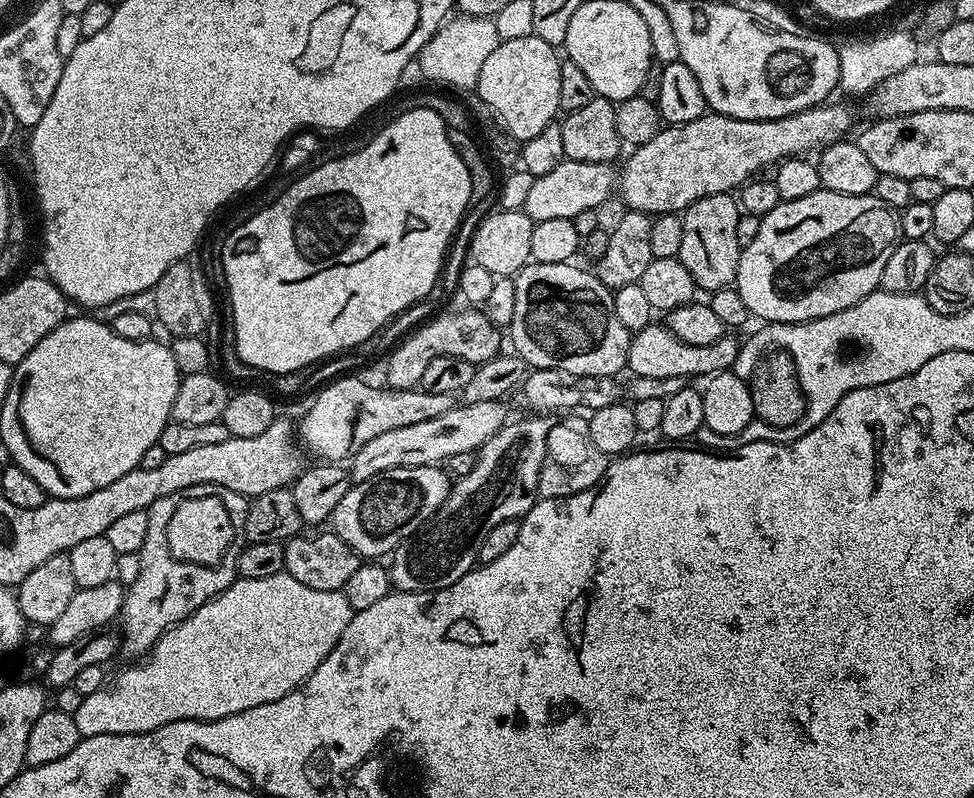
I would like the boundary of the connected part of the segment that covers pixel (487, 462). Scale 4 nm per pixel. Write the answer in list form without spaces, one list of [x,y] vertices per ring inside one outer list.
[[[530,414],[534,416],[528,416],[525,420],[516,420],[508,422],[503,428],[498,430],[492,438],[490,438],[484,445],[476,452],[476,461],[474,462],[474,470],[470,470],[470,474],[459,477],[451,485],[446,502],[441,508],[434,513],[434,515],[423,524],[423,526],[414,533],[409,540],[405,540],[402,545],[402,550],[397,551],[395,555],[391,557],[392,564],[390,563],[390,584],[395,591],[398,592],[433,592],[439,588],[445,588],[450,586],[454,582],[458,582],[458,578],[462,578],[466,573],[471,572],[474,565],[479,561],[480,551],[482,550],[482,542],[486,542],[486,534],[490,534],[490,530],[494,530],[494,526],[499,526],[501,522],[507,520],[520,520],[526,515],[529,510],[533,508],[538,499],[538,478],[540,477],[540,471],[542,470],[542,462],[546,458],[546,438],[550,434],[550,430],[553,426],[553,421],[547,415],[544,414]]]

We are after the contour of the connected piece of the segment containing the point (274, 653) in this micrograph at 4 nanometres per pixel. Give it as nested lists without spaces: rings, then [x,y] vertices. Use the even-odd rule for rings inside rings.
[[[285,571],[270,574],[270,578],[246,578],[245,580],[237,578],[229,588],[222,590],[222,594],[218,594],[210,602],[206,602],[193,616],[187,616],[185,620],[173,624],[167,632],[163,632],[147,656],[139,662],[129,663],[132,665],[129,668],[122,669],[113,680],[111,677],[107,686],[99,688],[94,694],[86,696],[82,706],[78,706],[78,710],[72,715],[74,726],[78,726],[81,737],[97,736],[98,734],[142,734],[143,732],[153,732],[155,728],[161,728],[170,722],[178,722],[179,720],[221,720],[230,714],[242,714],[242,710],[262,706],[266,702],[278,702],[278,698],[282,698],[296,688],[301,687],[308,676],[314,674],[314,670],[320,665],[321,658],[330,654],[330,650],[334,650],[338,638],[342,638],[342,630],[346,630],[346,626],[350,626],[353,615],[350,602],[346,602],[343,591],[313,590],[312,587],[298,582],[298,578],[290,578],[290,574]]]

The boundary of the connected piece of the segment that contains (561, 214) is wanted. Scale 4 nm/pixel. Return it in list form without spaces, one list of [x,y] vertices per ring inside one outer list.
[[[565,158],[550,174],[536,177],[534,186],[530,186],[530,194],[522,211],[530,219],[545,220],[546,218],[566,218],[572,220],[582,210],[599,209],[600,204],[608,200],[608,195],[615,193],[618,188],[618,172],[612,164],[602,162],[574,162]]]

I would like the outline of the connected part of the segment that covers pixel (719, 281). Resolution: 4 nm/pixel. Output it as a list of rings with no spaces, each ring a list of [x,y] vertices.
[[[723,192],[722,194],[710,194],[706,198],[698,198],[690,207],[685,208],[683,213],[684,221],[682,222],[682,250],[678,259],[686,270],[690,270],[690,278],[694,278],[697,289],[711,294],[730,288],[735,285],[736,275],[738,274],[738,262],[742,246],[738,242],[738,222],[741,218],[741,210],[735,195]]]

